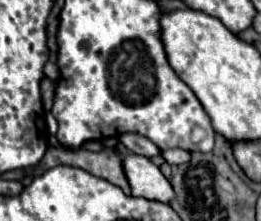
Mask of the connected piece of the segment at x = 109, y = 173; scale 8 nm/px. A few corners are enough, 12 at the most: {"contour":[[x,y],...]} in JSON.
{"contour":[[117,137],[99,153],[49,147],[43,169],[73,165],[119,185],[129,195]]}

